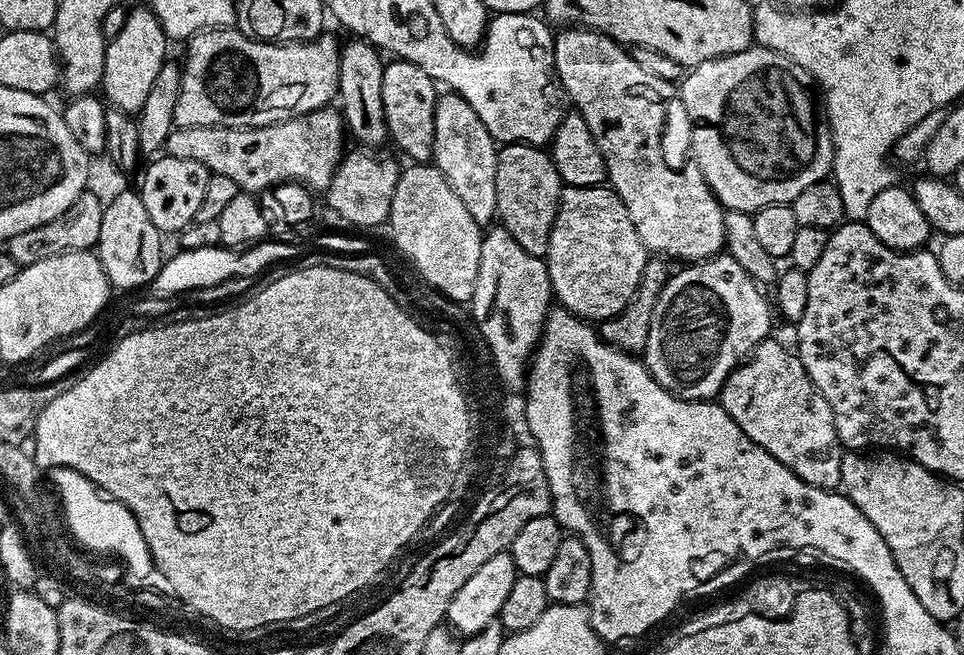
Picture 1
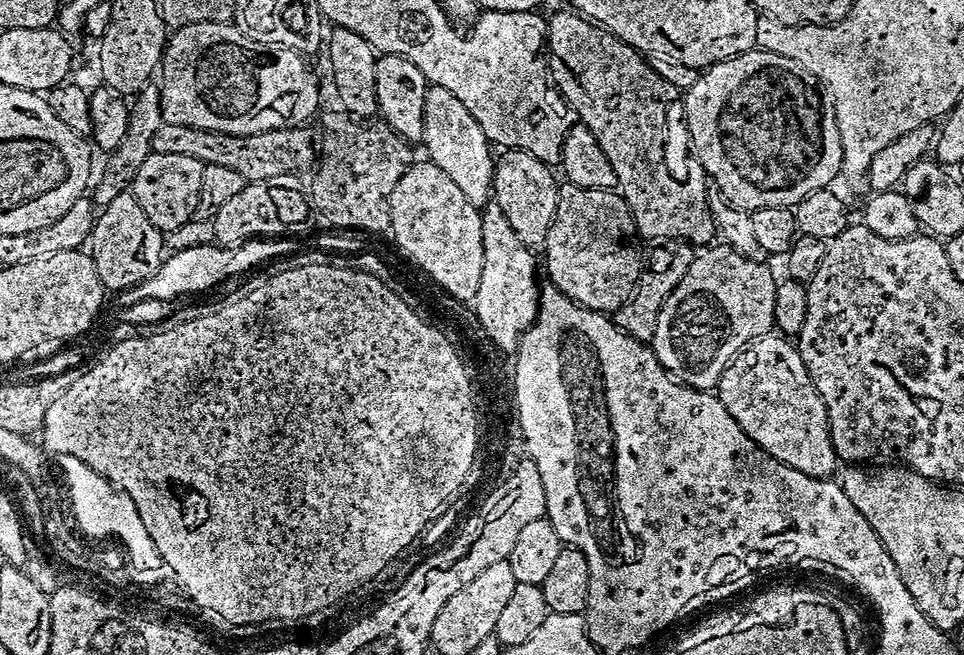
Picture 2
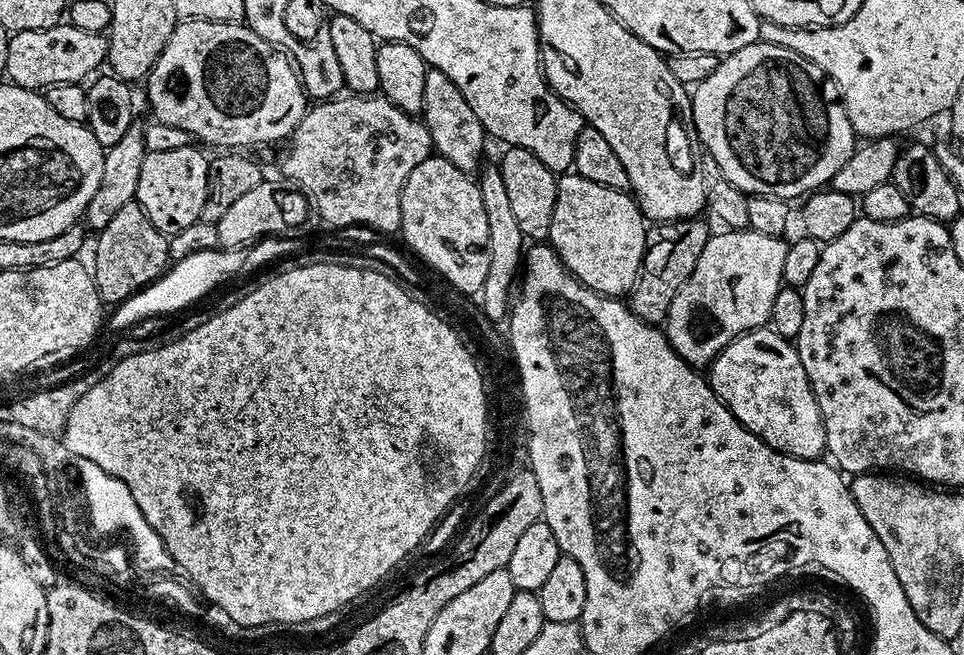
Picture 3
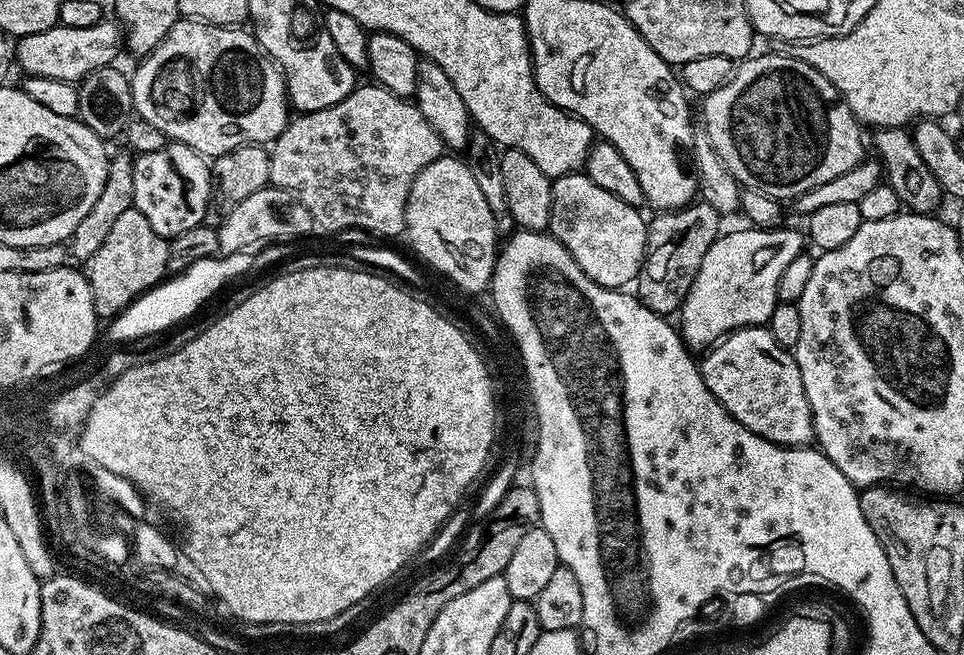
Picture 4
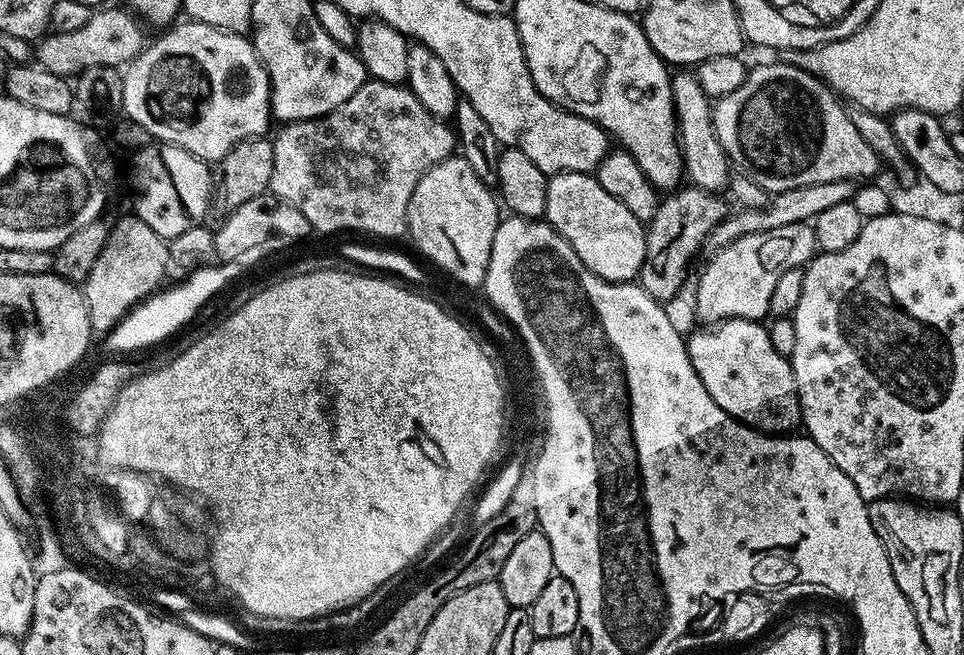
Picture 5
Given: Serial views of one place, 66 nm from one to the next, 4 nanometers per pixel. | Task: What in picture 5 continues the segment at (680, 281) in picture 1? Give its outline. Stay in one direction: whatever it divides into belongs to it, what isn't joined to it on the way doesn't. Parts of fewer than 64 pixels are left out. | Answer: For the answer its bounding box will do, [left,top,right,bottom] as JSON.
[696,223,818,326]

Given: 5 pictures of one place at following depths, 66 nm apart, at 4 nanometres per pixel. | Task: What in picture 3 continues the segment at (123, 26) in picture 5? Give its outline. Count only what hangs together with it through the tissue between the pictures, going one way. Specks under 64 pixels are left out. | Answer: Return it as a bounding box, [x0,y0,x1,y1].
[3,22,107,90]

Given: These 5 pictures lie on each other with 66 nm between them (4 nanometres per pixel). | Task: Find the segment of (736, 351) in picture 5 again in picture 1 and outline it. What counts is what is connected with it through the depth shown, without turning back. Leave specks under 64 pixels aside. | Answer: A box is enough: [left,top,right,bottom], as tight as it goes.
[718,338,844,489]

